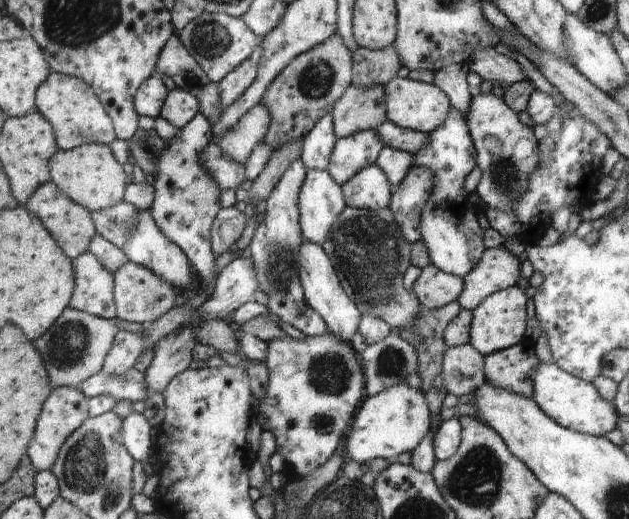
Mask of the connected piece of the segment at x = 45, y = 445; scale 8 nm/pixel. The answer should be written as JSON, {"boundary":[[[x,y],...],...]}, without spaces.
{"boundary":[[[57,387],[43,404],[43,409],[36,421],[35,433],[29,442],[26,457],[41,470],[50,470],[57,459],[65,440],[88,417],[88,399],[78,388]]]}

